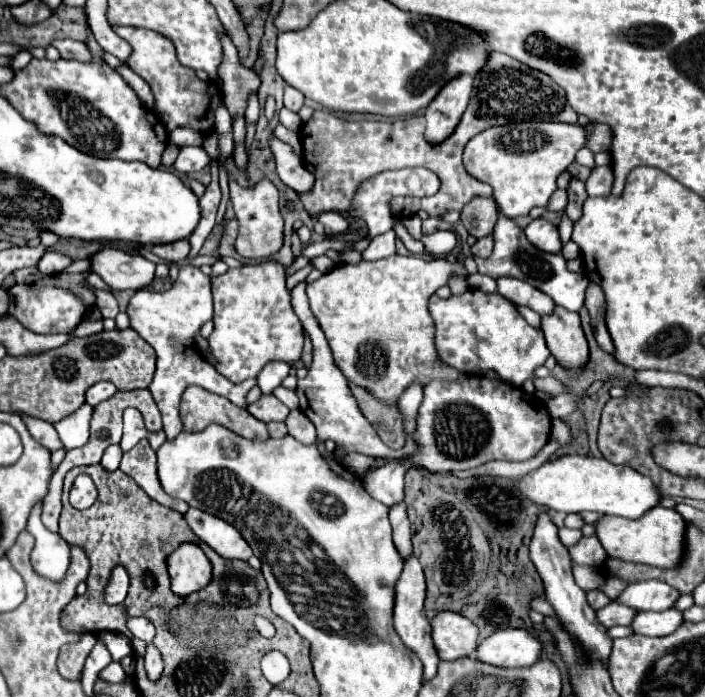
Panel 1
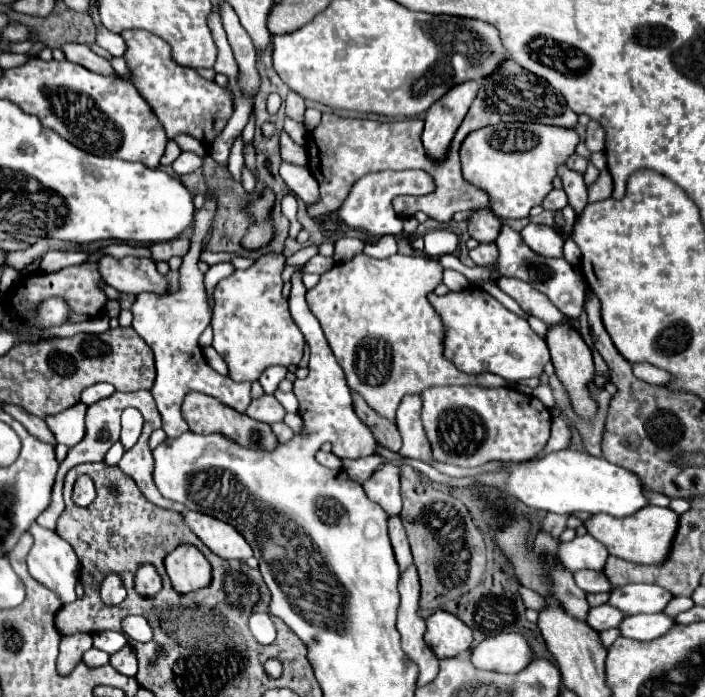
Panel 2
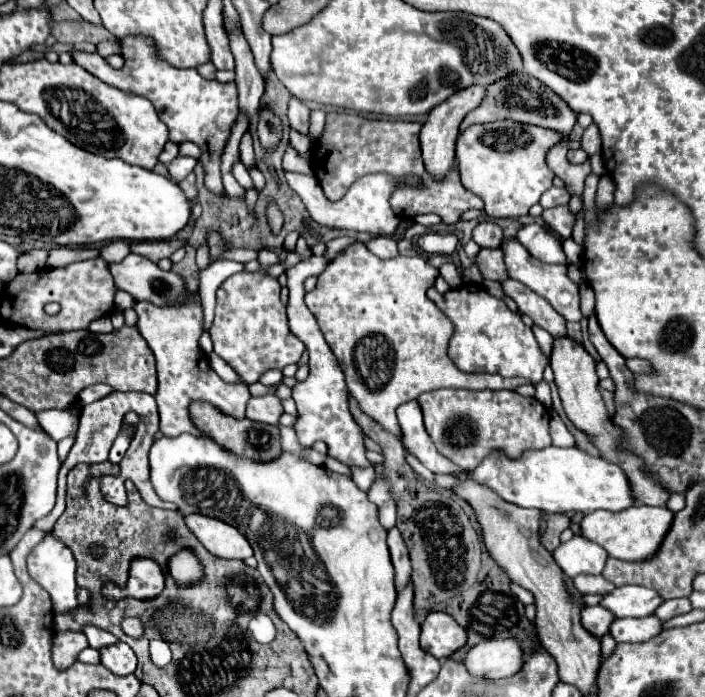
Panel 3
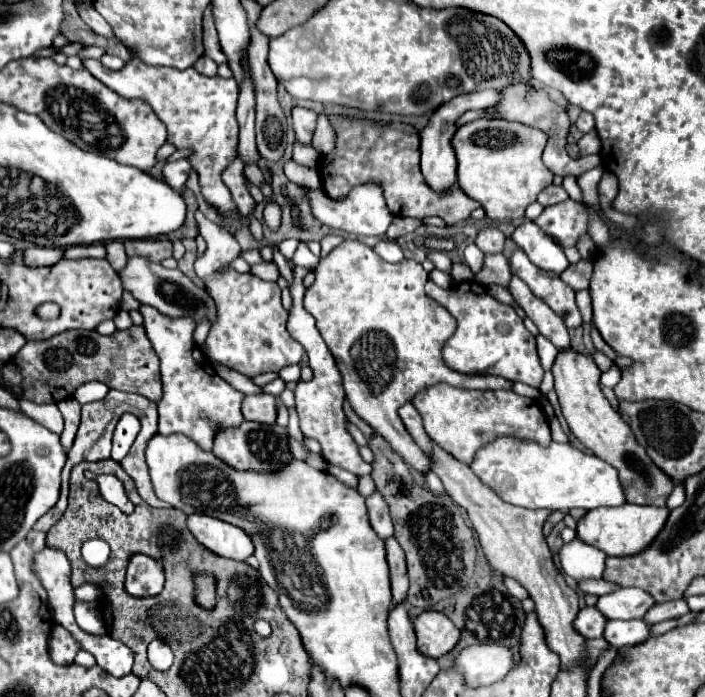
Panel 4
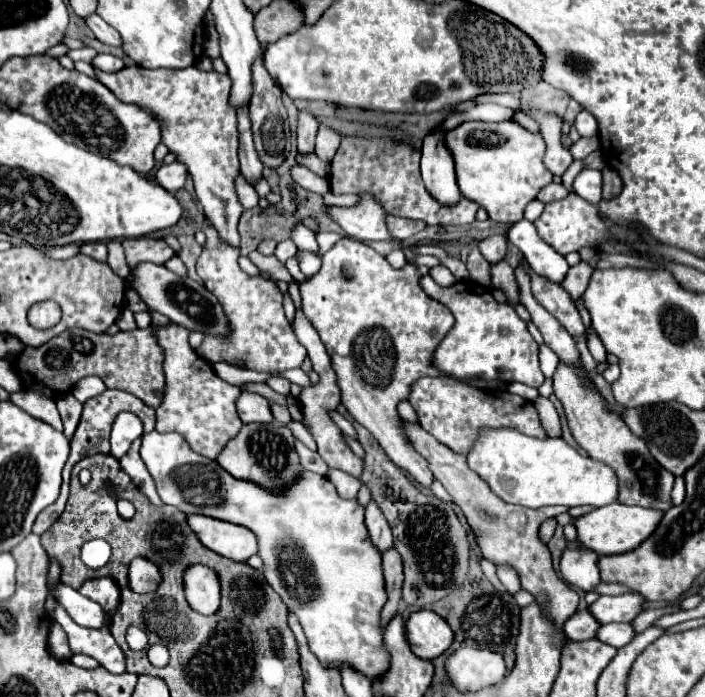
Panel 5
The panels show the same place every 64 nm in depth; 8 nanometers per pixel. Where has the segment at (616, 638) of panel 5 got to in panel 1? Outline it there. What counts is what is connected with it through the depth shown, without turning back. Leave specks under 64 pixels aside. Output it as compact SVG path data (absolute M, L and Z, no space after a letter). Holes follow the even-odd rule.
M676 608L662 610L662 612L642 612L634 622L630 624L634 632L642 636L666 636L672 634L676 628L680 628L684 622L682 612Z

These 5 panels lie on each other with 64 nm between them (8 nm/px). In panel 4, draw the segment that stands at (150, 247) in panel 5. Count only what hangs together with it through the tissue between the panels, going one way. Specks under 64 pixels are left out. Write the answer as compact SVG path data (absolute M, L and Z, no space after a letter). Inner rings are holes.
M164 238L164 240L130 240L130 242L124 242L126 244L126 254L128 256L144 256L152 262L160 262L164 258L170 258L172 256L172 240L170 238Z

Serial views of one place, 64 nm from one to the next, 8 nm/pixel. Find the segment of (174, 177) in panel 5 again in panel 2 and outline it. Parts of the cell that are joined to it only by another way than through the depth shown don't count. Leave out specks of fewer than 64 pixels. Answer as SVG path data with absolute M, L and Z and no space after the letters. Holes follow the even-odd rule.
M182 152L182 154L174 160L174 164L172 164L172 168L174 168L174 172L176 172L178 176L190 174L190 172L198 170L200 166L202 166L202 158L200 158L196 152Z

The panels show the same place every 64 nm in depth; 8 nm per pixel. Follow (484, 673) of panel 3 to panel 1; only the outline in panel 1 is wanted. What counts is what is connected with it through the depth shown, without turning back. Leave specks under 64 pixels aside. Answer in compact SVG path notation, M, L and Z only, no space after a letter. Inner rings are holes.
M506 628L488 636L478 648L476 658L480 662L496 664L502 668L532 666L540 660L542 642L524 628Z

